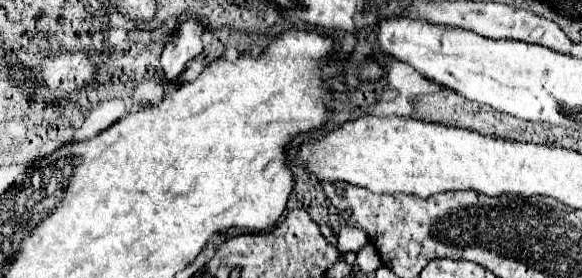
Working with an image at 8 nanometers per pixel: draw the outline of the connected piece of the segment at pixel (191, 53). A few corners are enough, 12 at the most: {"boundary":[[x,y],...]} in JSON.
{"boundary":[[196,18],[178,26],[162,52],[162,68],[178,78],[204,50],[208,28]]}

